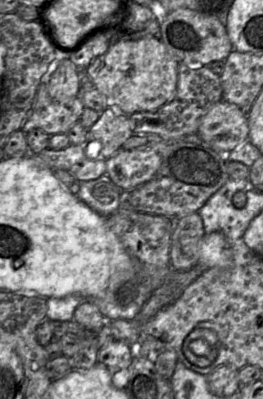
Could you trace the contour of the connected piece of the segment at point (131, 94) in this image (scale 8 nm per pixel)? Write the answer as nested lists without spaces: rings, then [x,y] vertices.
[[[159,37],[115,41],[107,52],[97,57],[84,71],[94,87],[103,94],[106,105],[130,115],[154,111],[169,103],[178,84],[178,61]]]

